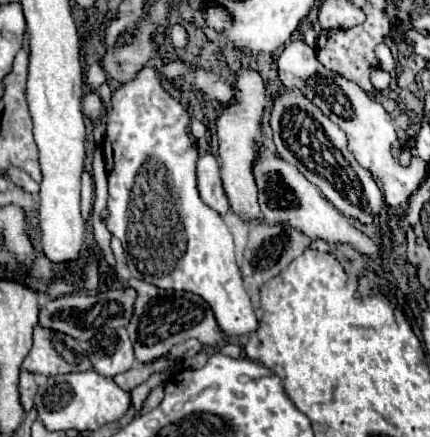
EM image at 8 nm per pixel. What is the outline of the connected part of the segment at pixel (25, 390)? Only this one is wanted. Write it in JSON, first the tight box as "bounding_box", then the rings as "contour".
{"bounding_box":[18,372,36,412],"contour":[[[24,372],[20,374],[20,382],[18,382],[18,390],[20,390],[20,404],[24,408],[24,412],[30,412],[32,406],[34,406],[34,396],[36,396],[36,382],[34,382],[34,376],[30,372]]]}

